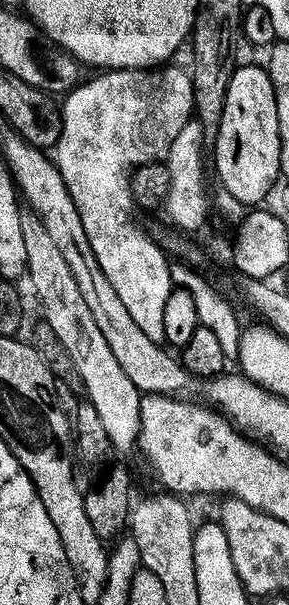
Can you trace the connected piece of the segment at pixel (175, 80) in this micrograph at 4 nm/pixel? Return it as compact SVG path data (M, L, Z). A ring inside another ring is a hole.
M172 65L149 69L111 68L78 83L63 98L59 141L54 148L55 165L78 209L78 217L82 217L86 241L90 241L90 249L94 249L94 257L102 273L106 273L106 281L114 285L114 293L118 293L122 305L126 305L130 317L134 317L138 329L157 341L164 339L162 317L166 313L166 301L174 289L167 272L170 259L160 252L159 245L138 224L133 223L132 209L135 210L136 204L130 182L134 169L167 160L179 130L195 112L191 74L185 68L168 66Z

